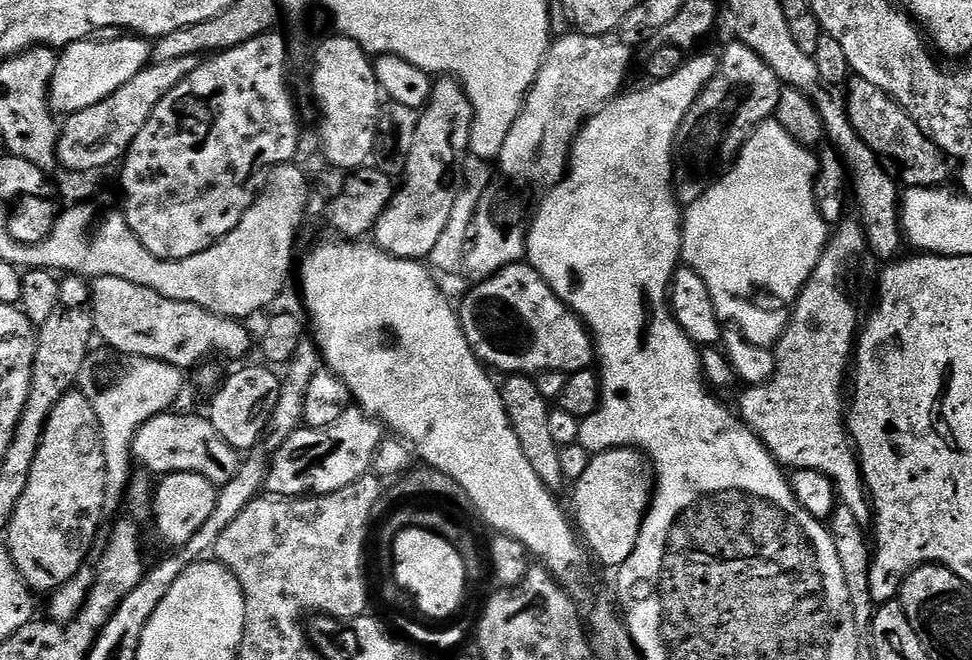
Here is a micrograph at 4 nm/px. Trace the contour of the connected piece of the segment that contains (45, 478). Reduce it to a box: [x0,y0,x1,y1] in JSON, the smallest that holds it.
[6,390,107,594]

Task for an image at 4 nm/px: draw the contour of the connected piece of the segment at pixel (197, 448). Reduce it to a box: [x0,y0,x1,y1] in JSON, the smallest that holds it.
[132,410,241,486]

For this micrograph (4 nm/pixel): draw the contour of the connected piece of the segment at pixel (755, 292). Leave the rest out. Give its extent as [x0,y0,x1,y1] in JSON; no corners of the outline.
[680,118,830,348]

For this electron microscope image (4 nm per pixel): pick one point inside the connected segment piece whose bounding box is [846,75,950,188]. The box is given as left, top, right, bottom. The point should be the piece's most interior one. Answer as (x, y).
(886, 126)

